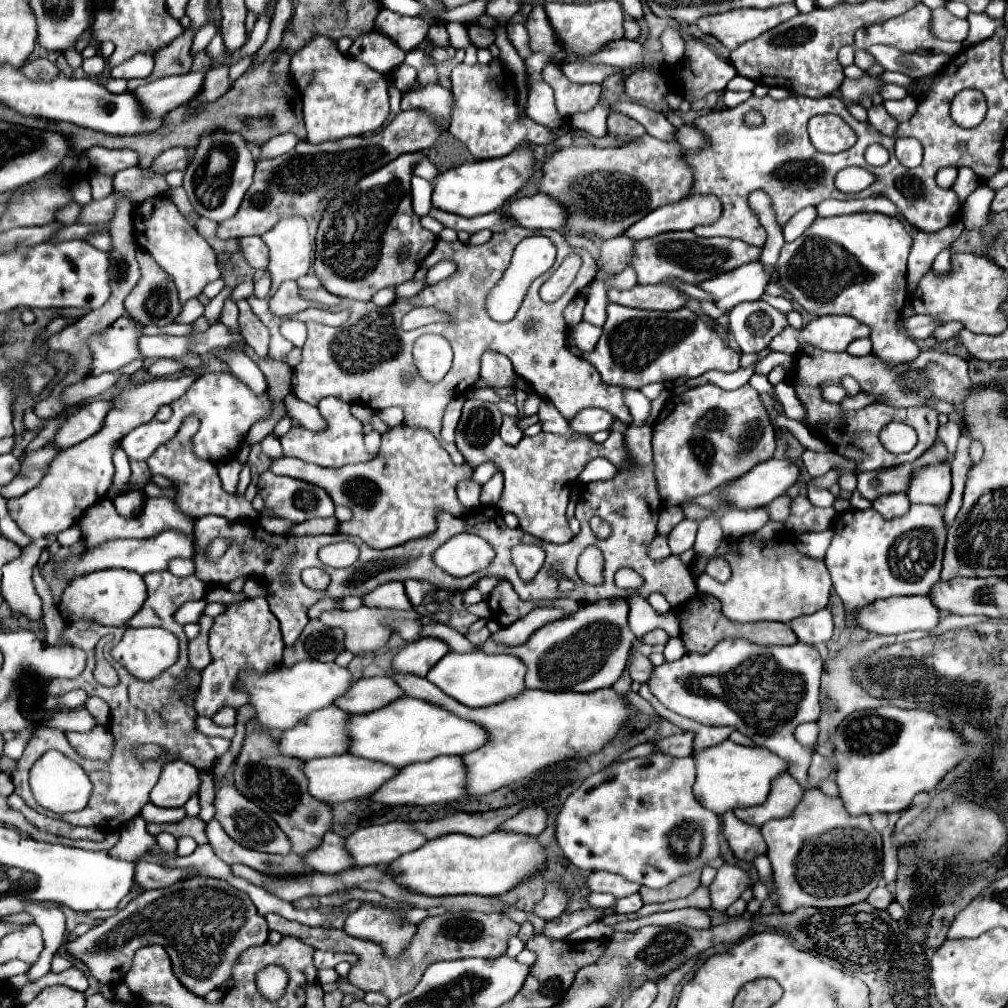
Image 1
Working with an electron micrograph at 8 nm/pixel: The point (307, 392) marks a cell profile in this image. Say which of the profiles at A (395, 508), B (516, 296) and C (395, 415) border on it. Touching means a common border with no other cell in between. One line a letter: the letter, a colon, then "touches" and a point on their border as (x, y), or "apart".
A: touches (422, 428)
B: touches (530, 283)
C: touches (395, 406)

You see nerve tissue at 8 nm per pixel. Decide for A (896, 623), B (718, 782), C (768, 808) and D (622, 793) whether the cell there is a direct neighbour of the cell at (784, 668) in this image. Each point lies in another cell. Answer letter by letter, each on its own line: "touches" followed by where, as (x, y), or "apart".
A: apart
B: touches (775, 754)
C: touches (796, 780)
D: apart

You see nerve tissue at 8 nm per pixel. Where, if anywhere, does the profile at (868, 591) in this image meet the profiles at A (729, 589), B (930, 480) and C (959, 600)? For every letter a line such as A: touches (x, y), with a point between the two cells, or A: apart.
A: touches (829, 574)
B: touches (927, 504)
C: touches (932, 585)

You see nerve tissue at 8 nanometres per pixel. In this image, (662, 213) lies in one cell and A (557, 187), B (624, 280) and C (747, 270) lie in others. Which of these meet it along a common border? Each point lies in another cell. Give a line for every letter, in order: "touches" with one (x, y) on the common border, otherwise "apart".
A: touches (653, 210)
B: apart
C: apart

